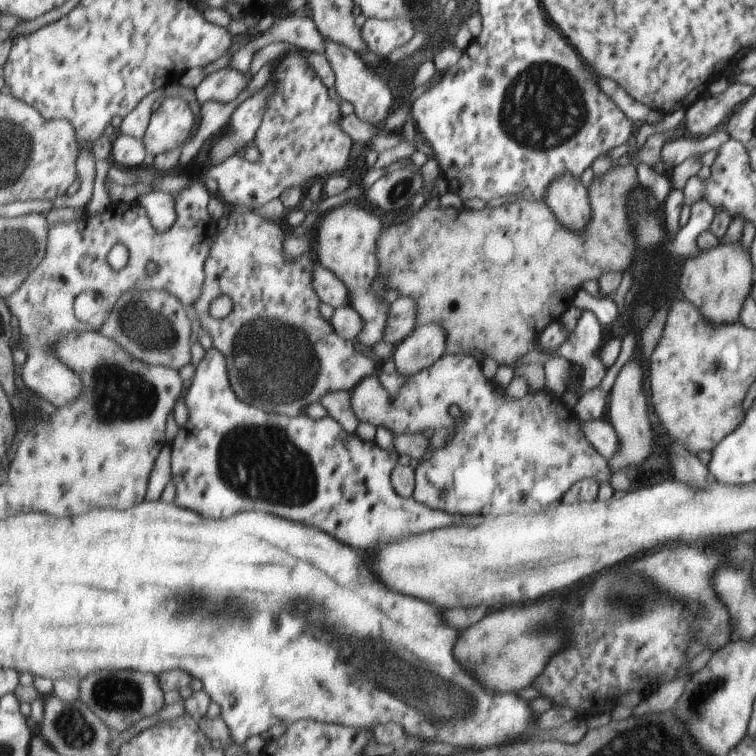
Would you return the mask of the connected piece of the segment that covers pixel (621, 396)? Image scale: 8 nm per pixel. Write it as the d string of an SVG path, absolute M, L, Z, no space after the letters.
M635 354L622 366L614 382L610 395L608 420L612 423L618 436L618 452L608 459L611 469L614 466L642 466L652 455L652 428L648 418L648 400L644 392L644 370L642 363Z

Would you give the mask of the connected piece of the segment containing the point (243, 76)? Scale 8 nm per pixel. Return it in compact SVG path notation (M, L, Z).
M231 67L208 75L208 78L195 89L199 108L212 100L218 100L224 104L234 102L248 88L252 78L254 76L250 72L243 73Z

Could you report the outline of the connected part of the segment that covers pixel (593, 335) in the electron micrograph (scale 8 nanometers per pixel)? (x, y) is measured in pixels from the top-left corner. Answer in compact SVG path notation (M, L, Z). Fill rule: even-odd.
M584 309L576 328L569 332L568 340L555 350L556 355L564 356L575 370L582 372L576 381L567 386L580 397L586 391L596 388L607 372L599 354L596 354L602 348L603 327L592 311Z

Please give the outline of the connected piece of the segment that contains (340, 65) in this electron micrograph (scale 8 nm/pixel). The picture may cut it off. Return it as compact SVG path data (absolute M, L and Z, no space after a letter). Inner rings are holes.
M324 38L324 46L326 46L325 56L334 71L336 94L340 96L340 100L348 100L352 102L352 106L356 108L356 116L368 124L381 127L386 122L388 114L392 112L392 102L394 97L390 87L381 77L375 75L374 72L362 62L355 52L348 50L346 46L336 44L328 38Z

